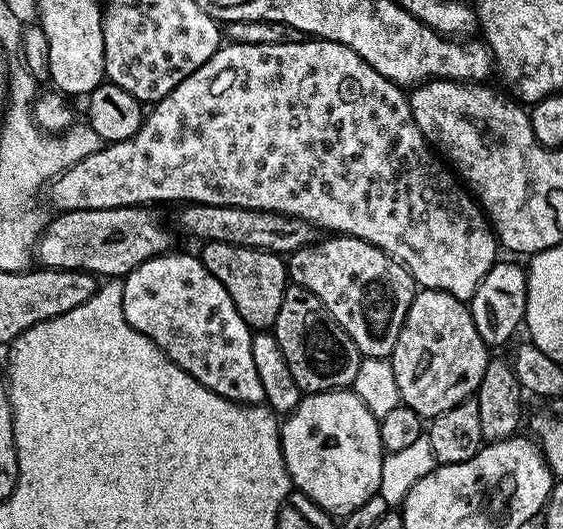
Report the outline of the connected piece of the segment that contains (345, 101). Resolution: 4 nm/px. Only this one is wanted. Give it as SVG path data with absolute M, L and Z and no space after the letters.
M295 39L267 45L223 44L214 52L212 59L208 59L208 63L192 71L192 75L188 75L188 79L180 82L168 96L153 102L151 109L154 110L151 113L149 110L143 116L140 131L136 131L136 135L130 141L107 144L100 152L80 159L50 182L48 194L50 193L50 201L55 205L55 210L115 209L129 205L154 207L157 206L157 201L178 201L177 203L223 205L283 213L289 217L304 219L318 226L319 230L329 231L334 235L364 239L402 264L421 288L439 289L465 302L469 302L480 279L484 279L484 275L488 275L494 262L499 260L500 245L486 214L482 212L482 206L463 188L459 178L439 160L435 150L416 127L410 110L410 98L404 92L403 86L396 85L384 75L380 75L380 71L364 63L364 59L356 55L356 51L344 47L339 41Z

